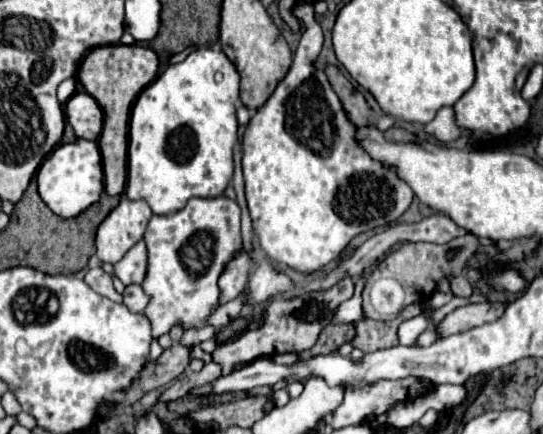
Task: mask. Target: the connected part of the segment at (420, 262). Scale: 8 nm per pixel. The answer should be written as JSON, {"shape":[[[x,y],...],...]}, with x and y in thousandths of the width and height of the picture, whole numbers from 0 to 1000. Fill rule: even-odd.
{"shape":[[[856,539],[853,548],[842,548],[842,553],[831,553],[827,562],[786,562],[786,558],[764,558],[764,562],[738,562],[735,571],[727,571],[724,581],[716,581],[687,622],[683,631],[676,636],[676,650],[672,650],[672,664],[669,664],[669,724],[676,733],[687,733],[687,737],[716,737],[713,728],[702,728],[691,719],[691,710],[683,705],[680,696],[680,668],[683,659],[698,645],[698,641],[724,641],[731,645],[742,668],[746,668],[746,700],[757,700],[757,696],[772,696],[772,700],[783,700],[797,673],[801,673],[801,659],[805,650],[820,636],[820,631],[838,631],[834,650],[831,650],[831,664],[834,664],[834,677],[838,682],[864,682],[867,677],[867,664],[860,659],[849,622],[860,604],[864,590],[871,590],[882,571],[882,553],[867,539]],[[831,576],[842,576],[842,585],[834,594],[827,594],[827,581]]]}

